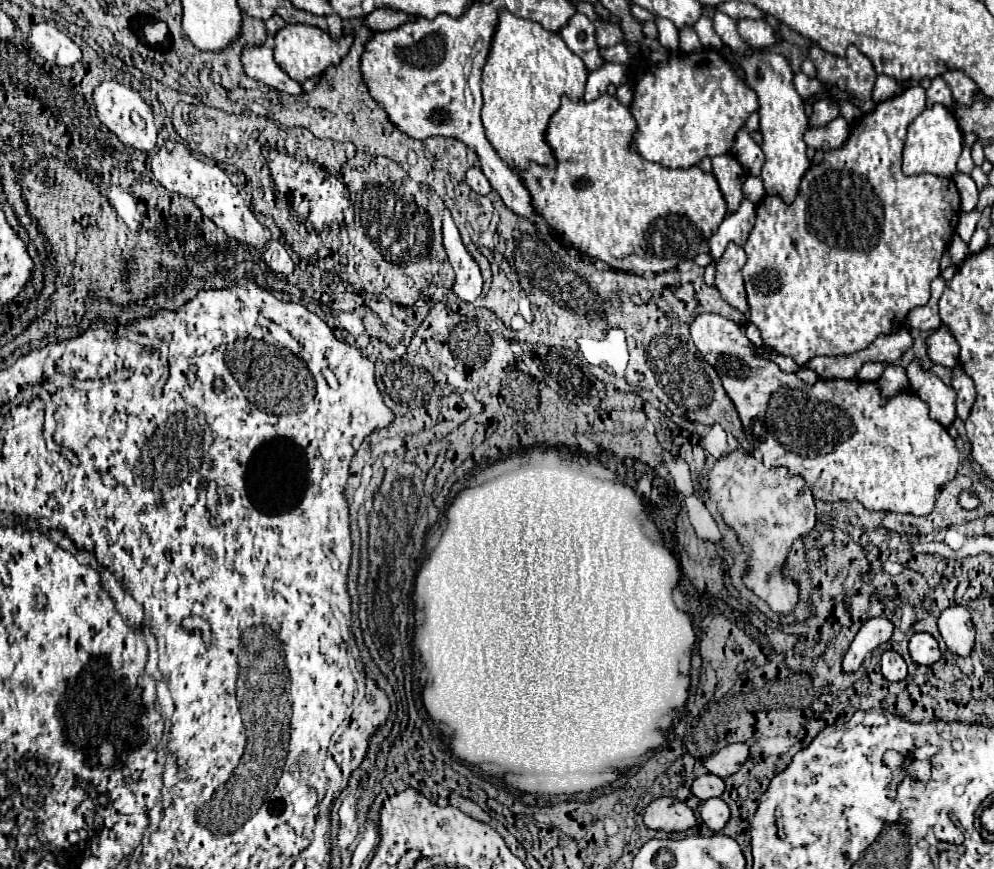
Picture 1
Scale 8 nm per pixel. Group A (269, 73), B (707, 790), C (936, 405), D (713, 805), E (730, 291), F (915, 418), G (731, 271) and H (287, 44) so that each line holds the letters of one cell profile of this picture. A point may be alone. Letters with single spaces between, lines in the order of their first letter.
A
B
C
D
E G
F
H

